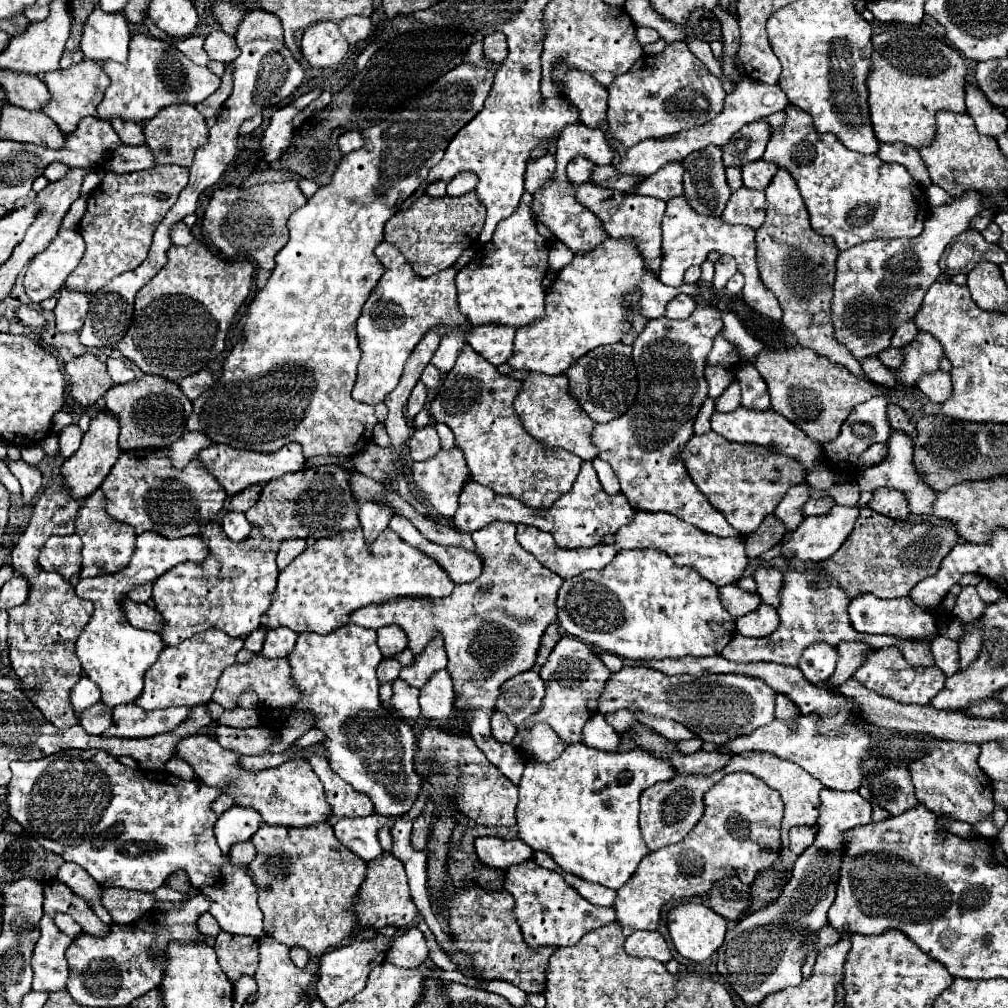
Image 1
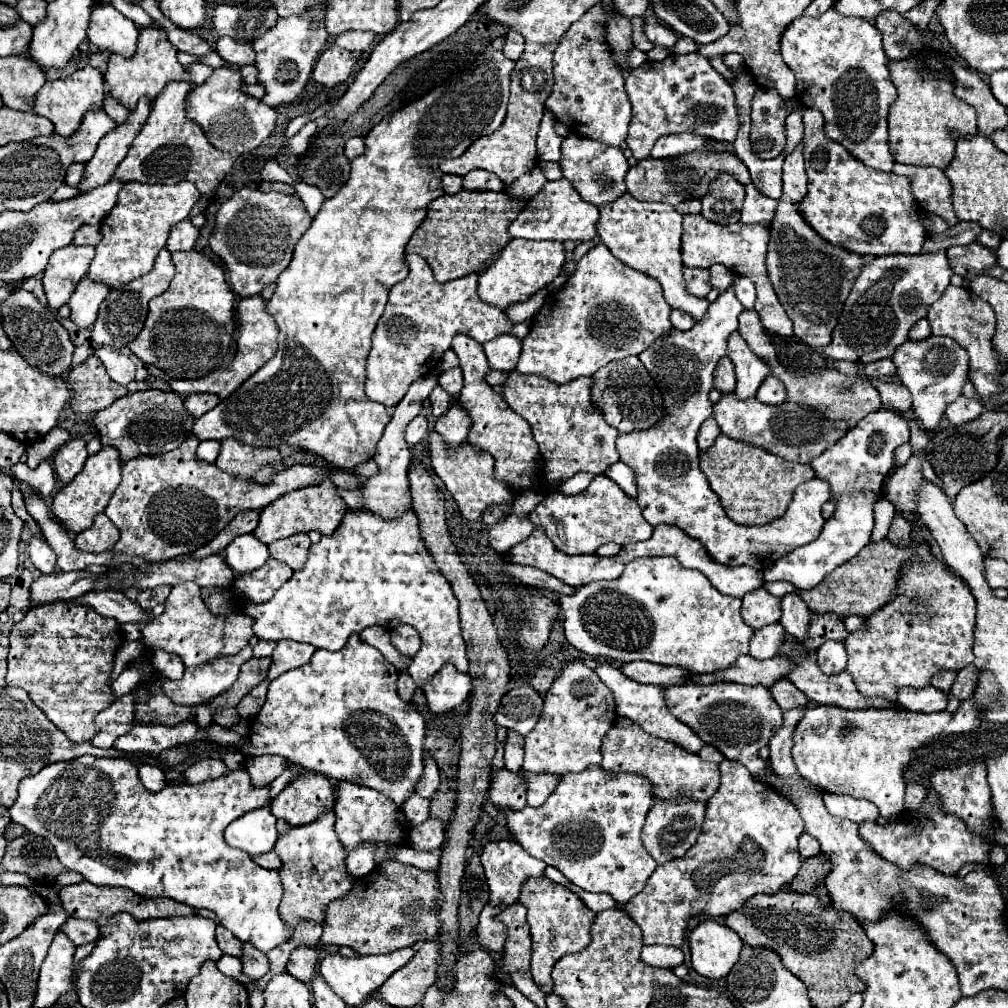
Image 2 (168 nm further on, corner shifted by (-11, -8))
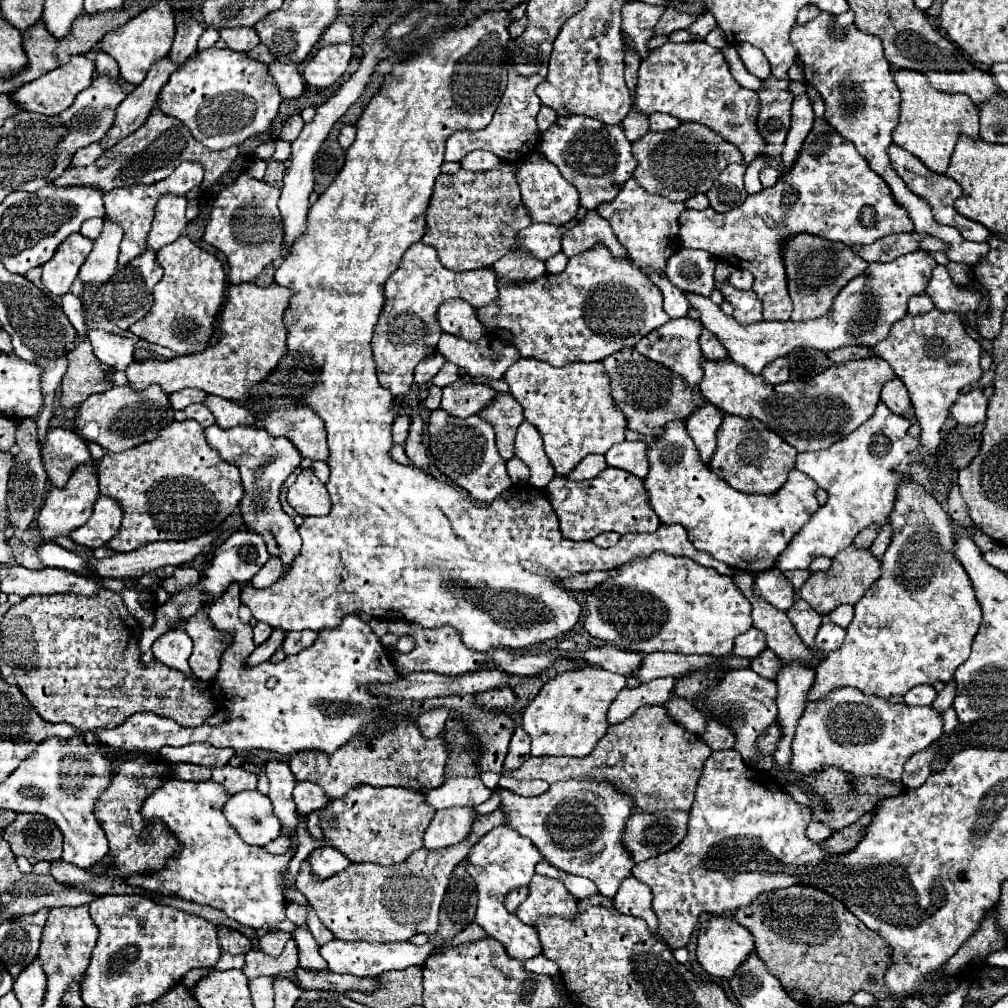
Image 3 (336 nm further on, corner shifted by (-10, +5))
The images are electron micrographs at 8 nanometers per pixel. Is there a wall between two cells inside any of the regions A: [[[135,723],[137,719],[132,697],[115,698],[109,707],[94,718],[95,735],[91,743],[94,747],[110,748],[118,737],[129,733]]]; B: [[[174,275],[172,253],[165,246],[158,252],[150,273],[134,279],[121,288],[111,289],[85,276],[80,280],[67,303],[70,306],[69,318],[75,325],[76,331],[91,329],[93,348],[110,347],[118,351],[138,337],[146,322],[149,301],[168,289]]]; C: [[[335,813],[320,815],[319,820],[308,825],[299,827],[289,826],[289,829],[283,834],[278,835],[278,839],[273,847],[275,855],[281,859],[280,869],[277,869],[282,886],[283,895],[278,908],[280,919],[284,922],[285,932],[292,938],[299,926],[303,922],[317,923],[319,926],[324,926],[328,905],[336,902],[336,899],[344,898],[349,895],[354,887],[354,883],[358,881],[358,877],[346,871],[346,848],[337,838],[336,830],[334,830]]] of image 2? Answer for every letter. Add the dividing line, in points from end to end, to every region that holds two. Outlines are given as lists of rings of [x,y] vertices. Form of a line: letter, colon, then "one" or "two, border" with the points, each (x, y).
A: one
B: two, border (111, 289), (99, 304), (96, 318), (91, 328)
C: one

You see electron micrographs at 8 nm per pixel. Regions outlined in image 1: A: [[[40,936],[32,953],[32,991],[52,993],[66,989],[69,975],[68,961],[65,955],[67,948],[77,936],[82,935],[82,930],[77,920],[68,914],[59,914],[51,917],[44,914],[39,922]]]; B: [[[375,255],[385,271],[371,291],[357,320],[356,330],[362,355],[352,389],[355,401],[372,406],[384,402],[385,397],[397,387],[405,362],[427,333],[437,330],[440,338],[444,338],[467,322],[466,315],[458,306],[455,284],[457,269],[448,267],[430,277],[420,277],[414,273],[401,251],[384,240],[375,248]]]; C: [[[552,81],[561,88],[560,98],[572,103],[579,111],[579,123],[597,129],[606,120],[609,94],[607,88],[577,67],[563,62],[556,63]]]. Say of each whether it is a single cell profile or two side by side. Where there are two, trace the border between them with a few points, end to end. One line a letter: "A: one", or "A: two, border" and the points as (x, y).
A: two, border (54, 918), (53, 922), (73, 940)
B: one
C: one

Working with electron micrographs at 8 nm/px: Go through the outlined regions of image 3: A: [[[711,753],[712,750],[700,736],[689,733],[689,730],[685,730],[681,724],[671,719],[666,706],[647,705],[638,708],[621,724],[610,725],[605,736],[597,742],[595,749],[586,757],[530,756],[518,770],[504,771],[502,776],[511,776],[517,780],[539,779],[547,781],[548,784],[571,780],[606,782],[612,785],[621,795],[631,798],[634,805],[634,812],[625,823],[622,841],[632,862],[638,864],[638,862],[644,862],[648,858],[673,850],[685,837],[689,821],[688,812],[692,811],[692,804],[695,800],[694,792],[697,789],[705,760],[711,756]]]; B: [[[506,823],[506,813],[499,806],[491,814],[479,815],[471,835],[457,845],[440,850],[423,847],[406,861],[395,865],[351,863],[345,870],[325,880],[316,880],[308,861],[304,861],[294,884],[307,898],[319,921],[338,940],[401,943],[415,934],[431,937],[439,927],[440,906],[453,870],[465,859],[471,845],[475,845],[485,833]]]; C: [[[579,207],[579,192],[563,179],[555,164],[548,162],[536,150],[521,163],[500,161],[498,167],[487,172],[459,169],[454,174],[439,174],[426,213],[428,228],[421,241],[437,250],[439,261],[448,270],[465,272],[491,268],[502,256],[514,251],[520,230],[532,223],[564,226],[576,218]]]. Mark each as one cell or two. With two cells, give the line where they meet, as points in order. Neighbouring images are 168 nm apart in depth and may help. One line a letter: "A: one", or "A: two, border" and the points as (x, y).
A: two, border (634, 809), (637, 808), (643, 812), (679, 809), (687, 813)
B: one
C: two, border (517, 164), (514, 178), (522, 203), (532, 222)

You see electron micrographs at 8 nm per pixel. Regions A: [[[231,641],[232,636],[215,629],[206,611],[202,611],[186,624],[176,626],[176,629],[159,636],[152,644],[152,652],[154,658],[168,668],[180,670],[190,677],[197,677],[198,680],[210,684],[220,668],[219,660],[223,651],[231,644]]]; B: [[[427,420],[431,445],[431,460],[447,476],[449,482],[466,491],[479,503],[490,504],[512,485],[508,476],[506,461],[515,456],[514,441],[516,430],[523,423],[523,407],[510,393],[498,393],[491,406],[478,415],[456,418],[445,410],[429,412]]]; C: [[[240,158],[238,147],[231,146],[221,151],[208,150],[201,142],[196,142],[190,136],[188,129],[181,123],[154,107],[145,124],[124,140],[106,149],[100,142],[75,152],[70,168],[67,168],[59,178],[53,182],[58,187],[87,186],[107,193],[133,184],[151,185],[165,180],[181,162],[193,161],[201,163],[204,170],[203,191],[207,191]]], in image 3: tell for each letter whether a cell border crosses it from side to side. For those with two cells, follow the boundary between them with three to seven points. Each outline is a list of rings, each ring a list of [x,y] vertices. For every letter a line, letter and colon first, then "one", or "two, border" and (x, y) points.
A: two, border (176, 629), (181, 629), (192, 641), (192, 651), (187, 663), (194, 676)
B: two, border (478, 416), (486, 419), (492, 425), (498, 454), (505, 461)
C: two, border (106, 149), (93, 163), (84, 166), (70, 166)

